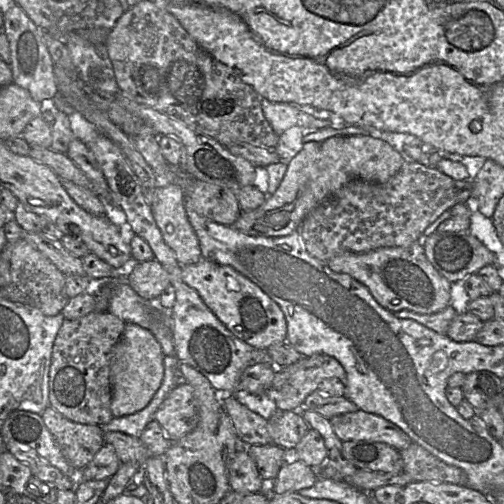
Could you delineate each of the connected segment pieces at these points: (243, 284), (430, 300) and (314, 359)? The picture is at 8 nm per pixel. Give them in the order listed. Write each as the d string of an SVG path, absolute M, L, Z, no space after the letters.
M201 258L198 262L182 266L182 280L195 289L207 307L237 338L246 342L253 348L267 350L271 345L286 341L287 323L279 305L250 279L242 275L233 267L217 264Z
M422 239L409 246L380 247L363 253L346 251L326 263L332 271L348 274L365 285L375 300L391 313L409 310L433 314L450 304L451 283L426 258Z
M314 354L301 357L294 364L294 373L277 391L274 400L278 410L297 411L303 408L308 395L317 391L320 383L328 378L346 378L341 363L326 354Z

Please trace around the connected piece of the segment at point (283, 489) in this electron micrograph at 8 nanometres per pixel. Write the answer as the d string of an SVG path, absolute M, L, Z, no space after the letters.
M297 460L293 463L285 463L280 468L276 478L267 483L265 488L270 489L271 495L281 495L310 488L316 480L316 469L311 468L302 460Z

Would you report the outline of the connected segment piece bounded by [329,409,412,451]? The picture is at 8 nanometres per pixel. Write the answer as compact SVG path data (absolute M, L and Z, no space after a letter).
M360 409L336 415L329 420L342 442L350 440L383 442L398 451L408 448L412 443L411 438L392 422Z

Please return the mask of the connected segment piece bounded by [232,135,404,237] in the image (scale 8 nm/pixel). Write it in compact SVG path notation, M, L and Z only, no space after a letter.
M334 136L323 141L309 141L304 143L301 151L287 164L286 173L277 188L256 209L241 212L232 225L237 230L251 236L281 237L295 231L303 219L325 199L338 191L353 178L360 178L369 182L384 183L394 176L404 164L401 154L387 142L372 136Z

